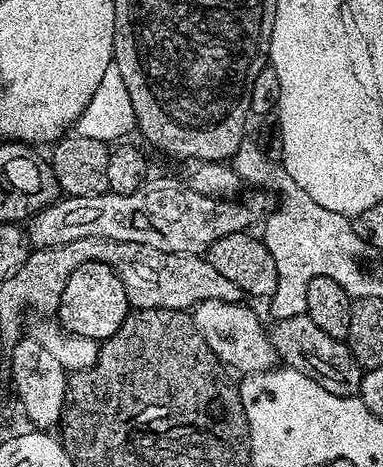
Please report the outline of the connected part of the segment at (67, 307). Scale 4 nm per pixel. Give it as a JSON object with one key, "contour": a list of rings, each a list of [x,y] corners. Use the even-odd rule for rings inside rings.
{"contour":[[[90,262],[81,264],[81,268],[75,269],[73,276],[65,280],[65,288],[59,297],[57,321],[69,334],[105,340],[121,328],[125,316],[129,312],[129,303],[125,284],[117,276],[109,264]]]}

